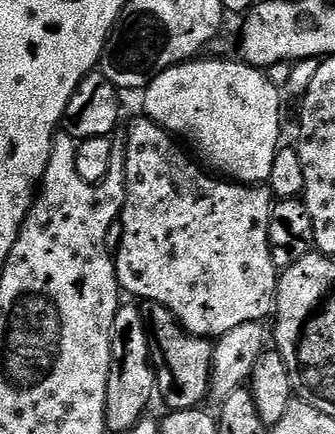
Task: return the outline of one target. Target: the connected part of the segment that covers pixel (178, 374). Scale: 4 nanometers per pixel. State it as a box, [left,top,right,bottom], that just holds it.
[141,301,214,410]

